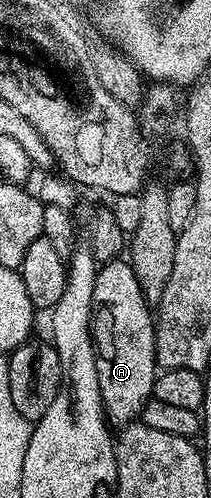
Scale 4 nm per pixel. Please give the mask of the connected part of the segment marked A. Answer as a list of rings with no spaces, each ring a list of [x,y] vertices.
[[[124,258],[100,264],[95,277],[95,297],[93,298],[93,345],[97,348],[97,372],[101,390],[103,414],[110,424],[124,425],[132,423],[141,414],[153,393],[159,368],[157,365],[157,333],[155,315],[151,304],[145,299],[145,291],[135,277],[133,266]]]

